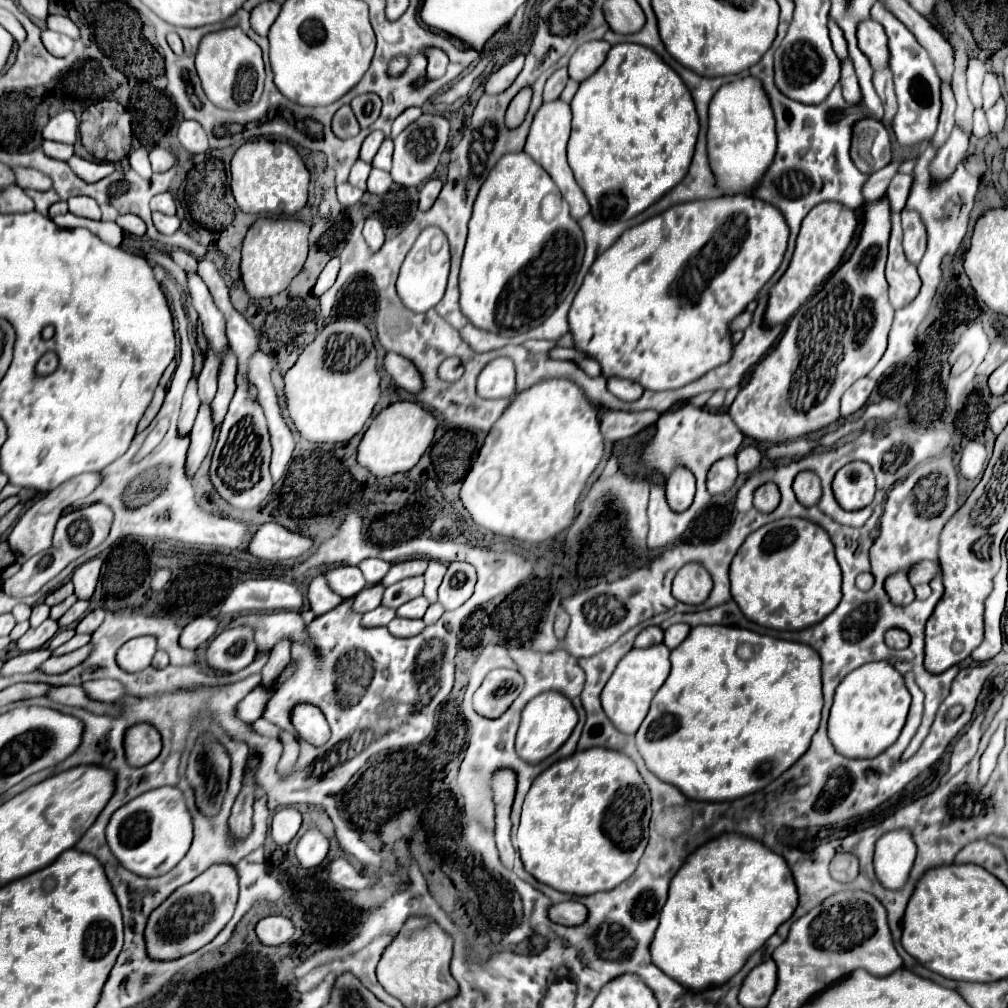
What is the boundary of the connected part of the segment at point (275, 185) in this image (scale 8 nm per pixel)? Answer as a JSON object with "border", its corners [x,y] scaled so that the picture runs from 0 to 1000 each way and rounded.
{"border":[[[244,141],[238,145],[228,163],[228,188],[242,212],[290,214],[304,204],[308,173],[298,153],[286,141]]]}

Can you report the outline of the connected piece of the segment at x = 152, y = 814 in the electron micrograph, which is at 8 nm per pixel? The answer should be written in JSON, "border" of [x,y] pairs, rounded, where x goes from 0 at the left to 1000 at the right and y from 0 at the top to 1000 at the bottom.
{"border":[[[163,780],[129,794],[111,808],[105,819],[105,833],[109,845],[125,863],[143,871],[163,869],[185,849],[190,835],[190,812],[181,786]]]}

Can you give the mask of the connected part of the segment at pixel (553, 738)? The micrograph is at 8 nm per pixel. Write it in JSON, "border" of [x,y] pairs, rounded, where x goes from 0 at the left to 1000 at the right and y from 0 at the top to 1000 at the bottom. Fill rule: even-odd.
{"border":[[[540,687],[532,690],[530,694],[524,696],[524,700],[518,706],[518,716],[512,728],[512,748],[516,748],[518,754],[528,758],[544,752],[563,734],[571,716],[573,716],[573,708],[562,690],[554,687]]]}

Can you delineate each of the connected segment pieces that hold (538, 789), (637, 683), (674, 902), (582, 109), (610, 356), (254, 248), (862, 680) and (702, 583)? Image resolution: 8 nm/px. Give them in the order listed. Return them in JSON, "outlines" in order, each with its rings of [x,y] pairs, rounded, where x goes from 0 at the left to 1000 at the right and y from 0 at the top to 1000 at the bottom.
{"outlines":[[[[583,742],[577,746],[569,746],[560,754],[554,754],[530,774],[520,794],[518,813],[512,827],[514,845],[520,861],[534,875],[554,885],[569,889],[603,885],[629,867],[643,835],[643,813],[645,786],[637,776],[631,758],[617,746]]],[[[651,639],[645,643],[627,643],[611,661],[609,669],[605,671],[603,679],[597,685],[597,702],[603,708],[605,716],[619,728],[629,728],[637,714],[643,708],[645,696],[649,688],[655,685],[655,681],[661,677],[665,669],[665,645],[659,639]]],[[[718,827],[694,839],[665,875],[655,919],[645,938],[647,954],[663,968],[671,970],[677,978],[683,978],[683,982],[698,984],[720,976],[730,964],[736,962],[740,952],[756,940],[766,927],[770,927],[772,919],[788,907],[792,887],[782,865],[784,863],[776,849],[768,847],[754,835],[732,827]]],[[[635,44],[607,46],[601,62],[575,83],[565,105],[569,117],[563,163],[585,200],[585,212],[593,220],[611,222],[629,216],[667,188],[683,171],[694,127],[688,101],[677,77],[645,48]]],[[[724,194],[724,196],[704,196],[704,198],[688,198],[688,200],[677,200],[671,202],[667,206],[663,206],[661,210],[621,228],[609,244],[605,244],[603,250],[599,250],[589,262],[587,268],[583,268],[575,288],[569,294],[567,306],[563,310],[563,323],[565,323],[565,331],[569,335],[569,347],[577,349],[579,353],[585,353],[589,357],[595,359],[597,363],[597,371],[599,375],[627,375],[627,379],[633,379],[637,385],[641,387],[649,387],[649,389],[657,389],[657,387],[671,387],[677,385],[692,375],[696,375],[700,369],[720,361],[726,355],[726,317],[730,313],[734,313],[744,300],[750,298],[752,290],[756,288],[756,284],[766,276],[766,272],[774,266],[780,244],[782,244],[782,222],[776,216],[778,212],[774,212],[774,208],[770,208],[770,204],[762,204],[762,200],[752,198],[748,194]]],[[[256,216],[242,240],[240,240],[240,260],[238,274],[248,296],[268,296],[286,286],[290,276],[300,268],[300,262],[306,252],[306,230],[308,226],[302,220],[290,216]]],[[[863,657],[845,665],[829,683],[821,712],[821,732],[831,748],[841,752],[867,752],[885,740],[899,716],[903,688],[895,671],[881,657]]],[[[681,560],[673,565],[667,577],[667,591],[673,597],[694,601],[706,587],[706,573],[694,560]]]]}

